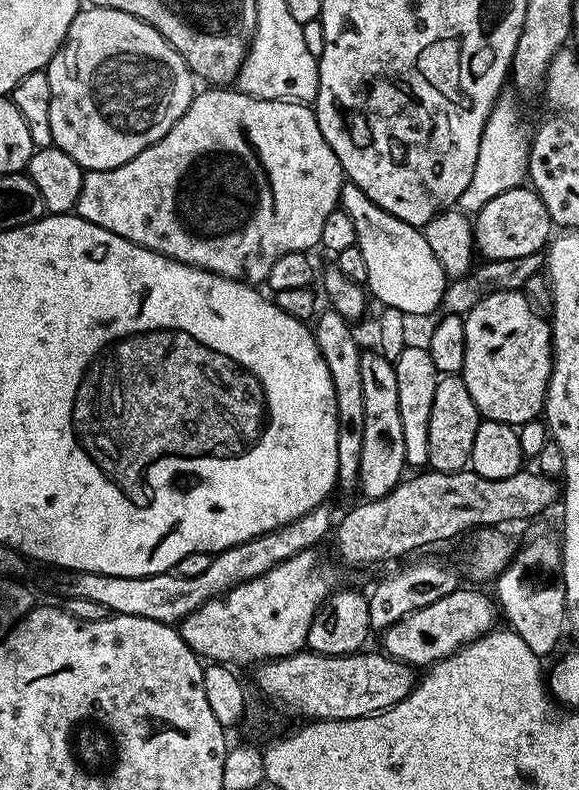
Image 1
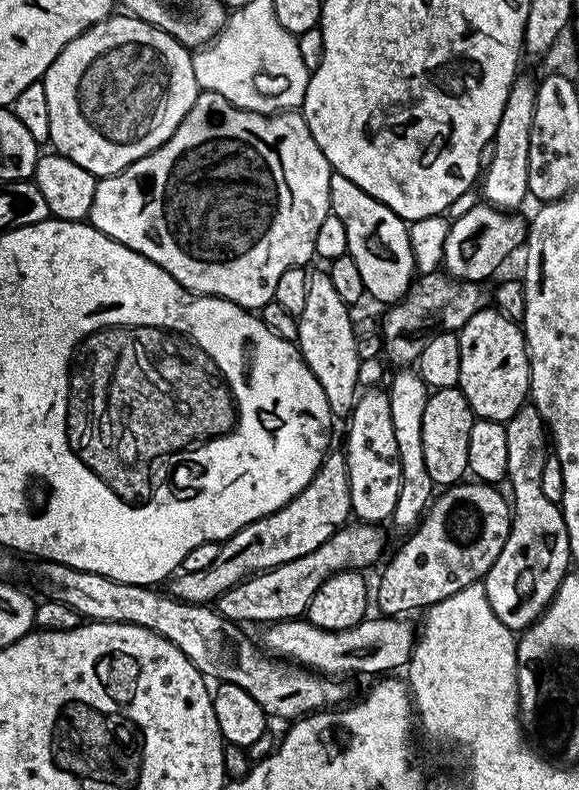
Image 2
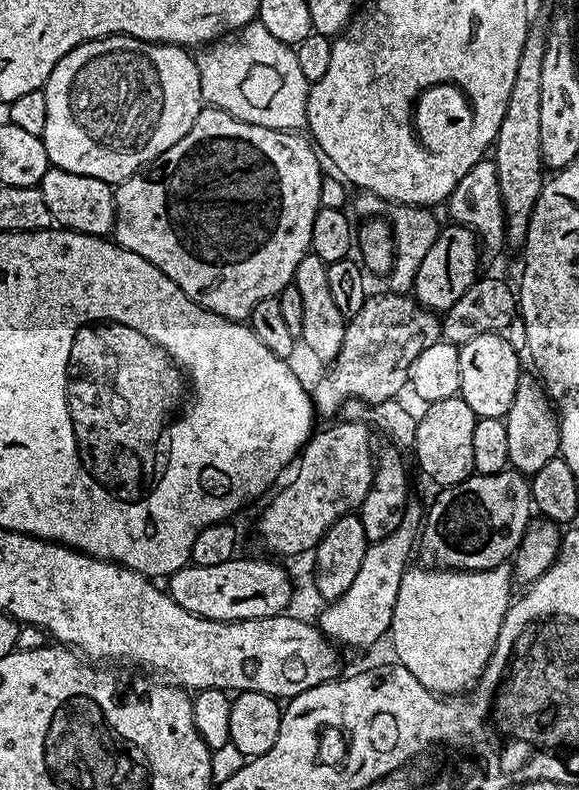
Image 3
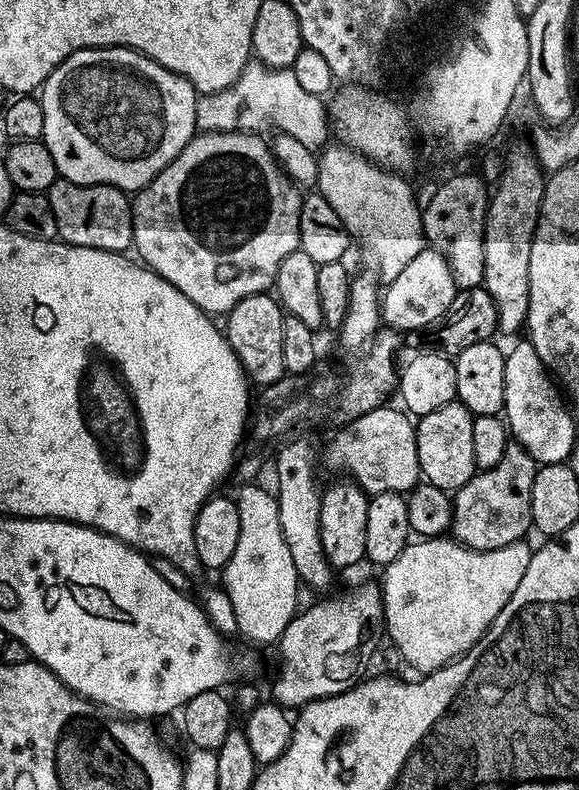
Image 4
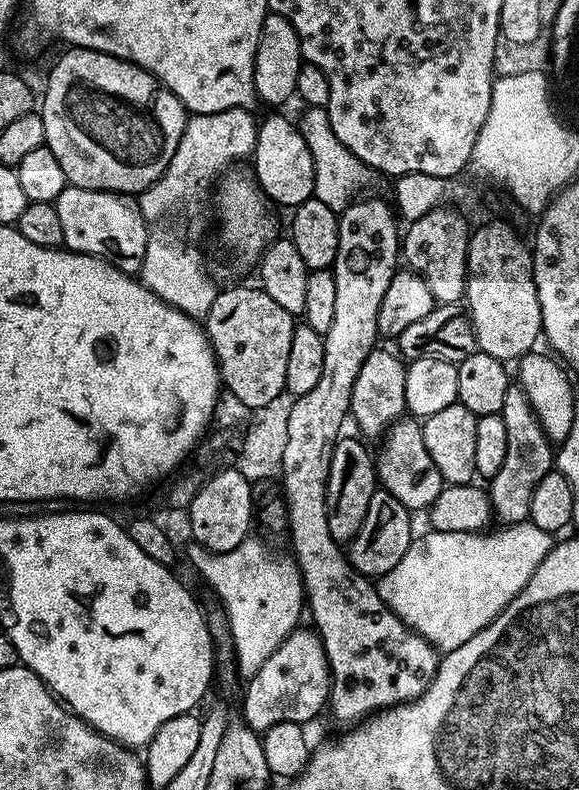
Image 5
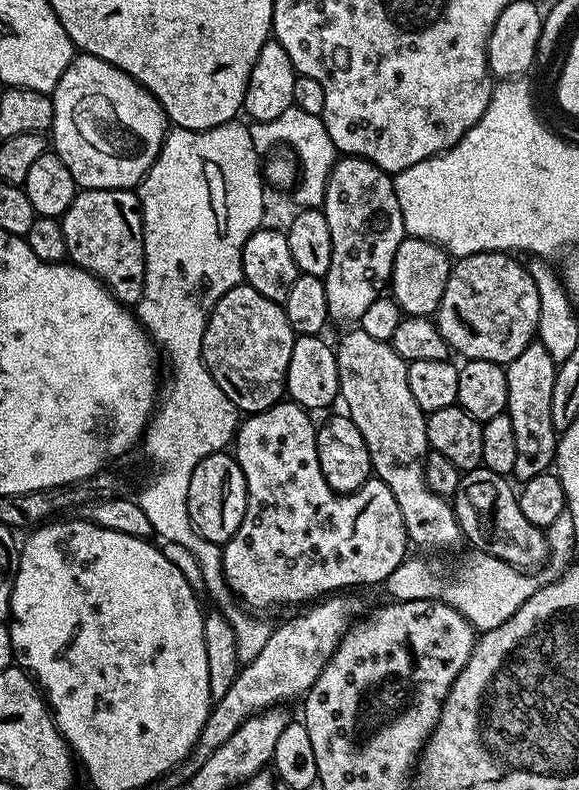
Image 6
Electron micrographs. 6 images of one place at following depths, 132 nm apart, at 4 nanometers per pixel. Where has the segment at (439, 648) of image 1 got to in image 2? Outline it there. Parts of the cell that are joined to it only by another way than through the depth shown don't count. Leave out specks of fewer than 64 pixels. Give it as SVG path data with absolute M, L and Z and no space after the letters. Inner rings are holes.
M376 614L371 618L365 618L358 622L358 626L350 626L350 630L341 632L331 632L322 630L314 626L307 618L297 618L295 620L281 620L267 625L264 632L263 647L271 655L287 660L293 664L299 664L301 668L310 668L313 672L321 673L325 676L335 676L337 678L352 678L355 672L365 672L366 675L375 677L377 674L392 674L395 668L403 669L412 658L412 649L416 647L417 629L412 628L411 619L397 618L387 614Z

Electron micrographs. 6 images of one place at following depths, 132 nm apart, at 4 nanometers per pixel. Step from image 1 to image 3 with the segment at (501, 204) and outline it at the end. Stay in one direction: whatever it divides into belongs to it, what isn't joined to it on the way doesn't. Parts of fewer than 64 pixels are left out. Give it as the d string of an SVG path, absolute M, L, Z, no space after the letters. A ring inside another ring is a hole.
M449 223L441 227L434 246L426 254L422 266L418 266L418 274L414 285L415 299L419 300L426 308L432 309L437 314L447 312L466 290L478 279L476 267L482 264L482 257L478 247L476 235L469 228L461 224Z

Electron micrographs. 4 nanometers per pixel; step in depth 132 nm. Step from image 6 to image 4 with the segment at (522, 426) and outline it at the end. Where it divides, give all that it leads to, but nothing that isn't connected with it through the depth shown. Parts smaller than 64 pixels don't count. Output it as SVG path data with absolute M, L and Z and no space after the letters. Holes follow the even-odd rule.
M510 446L496 468L477 471L466 486L457 488L454 493L451 539L476 550L498 550L524 540L532 528L530 489L534 487L537 467L537 462L524 448Z

